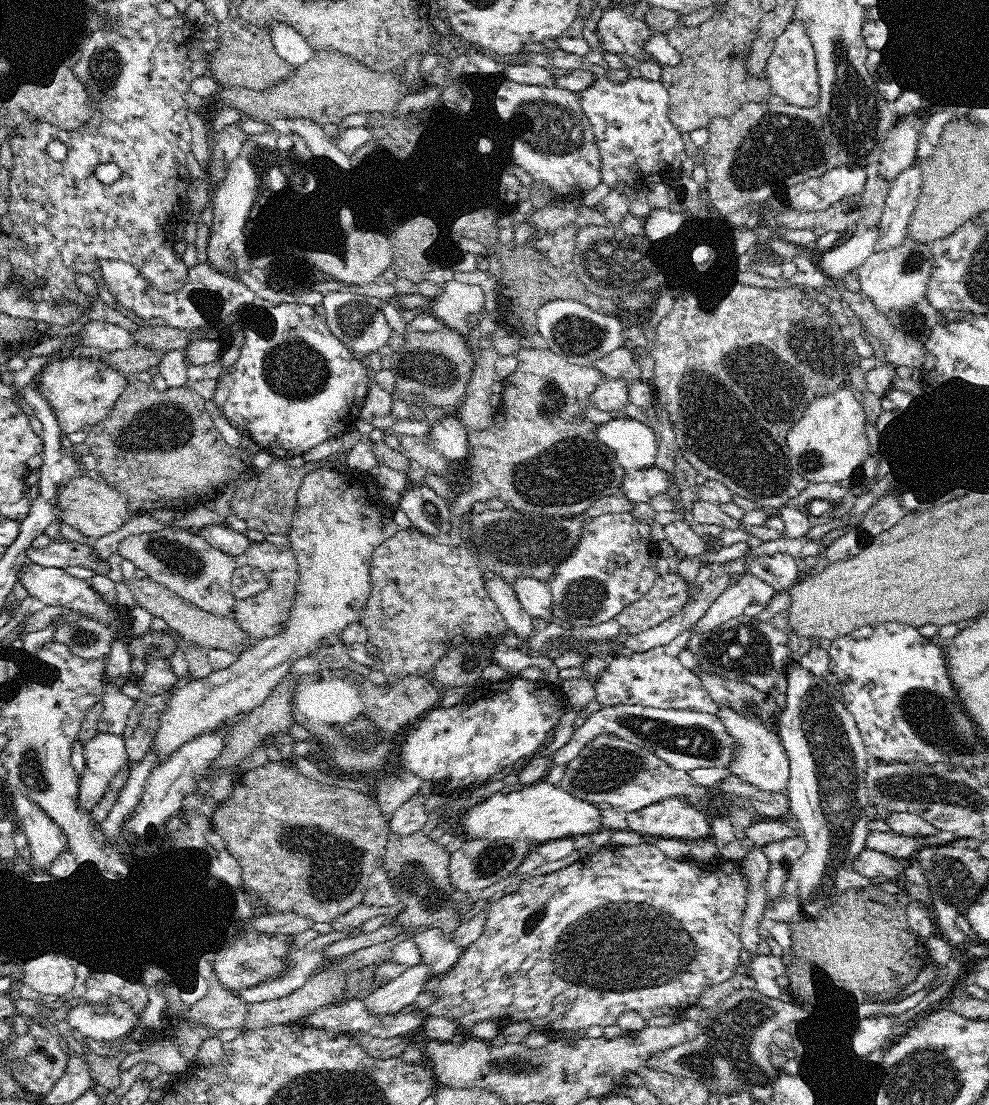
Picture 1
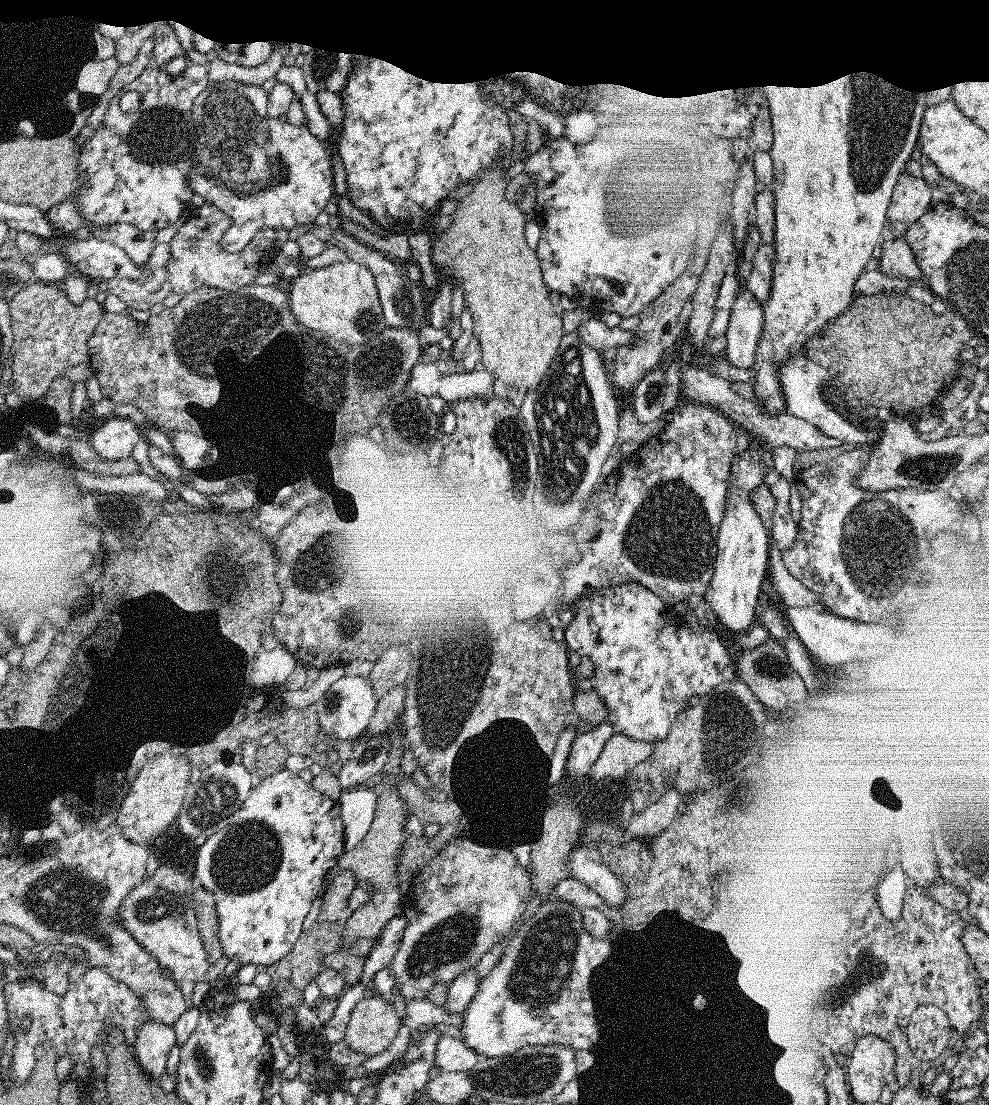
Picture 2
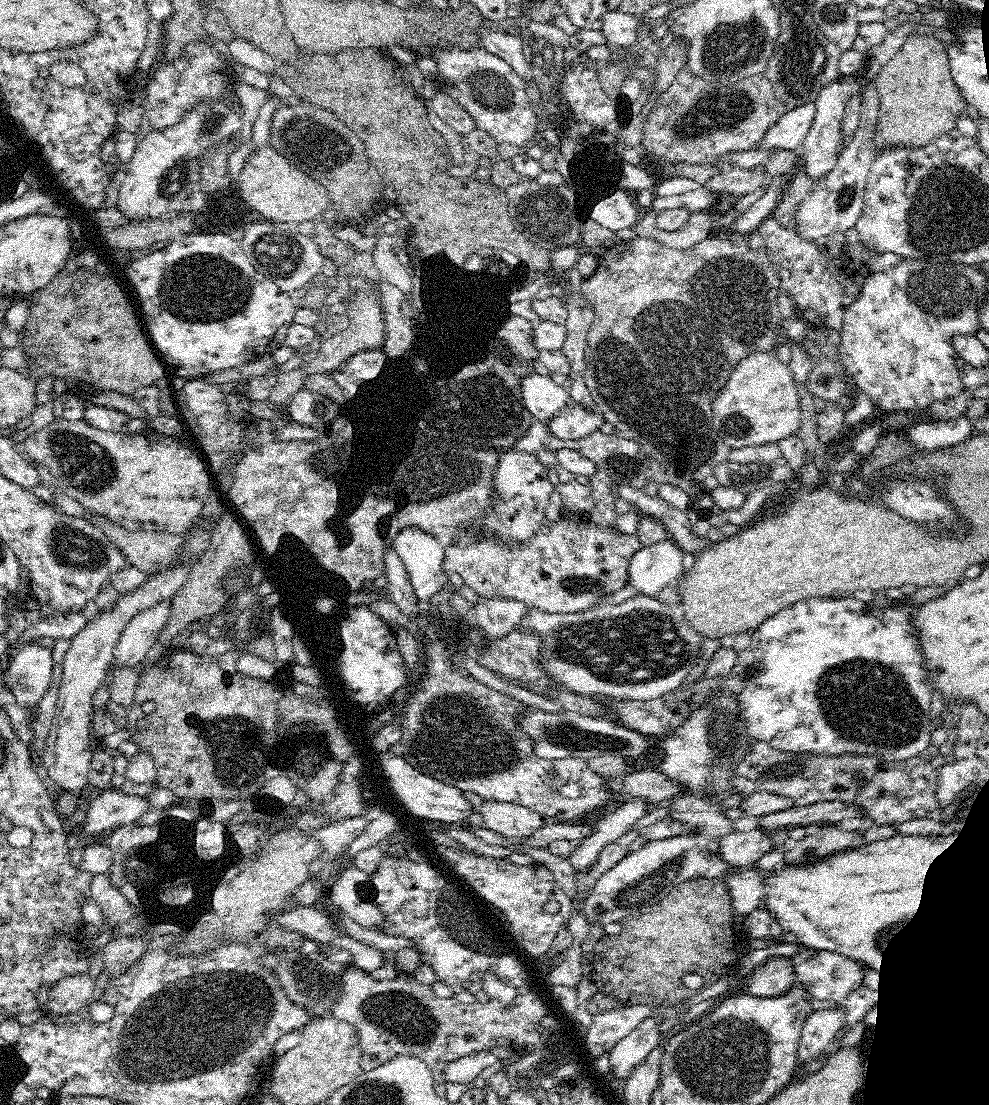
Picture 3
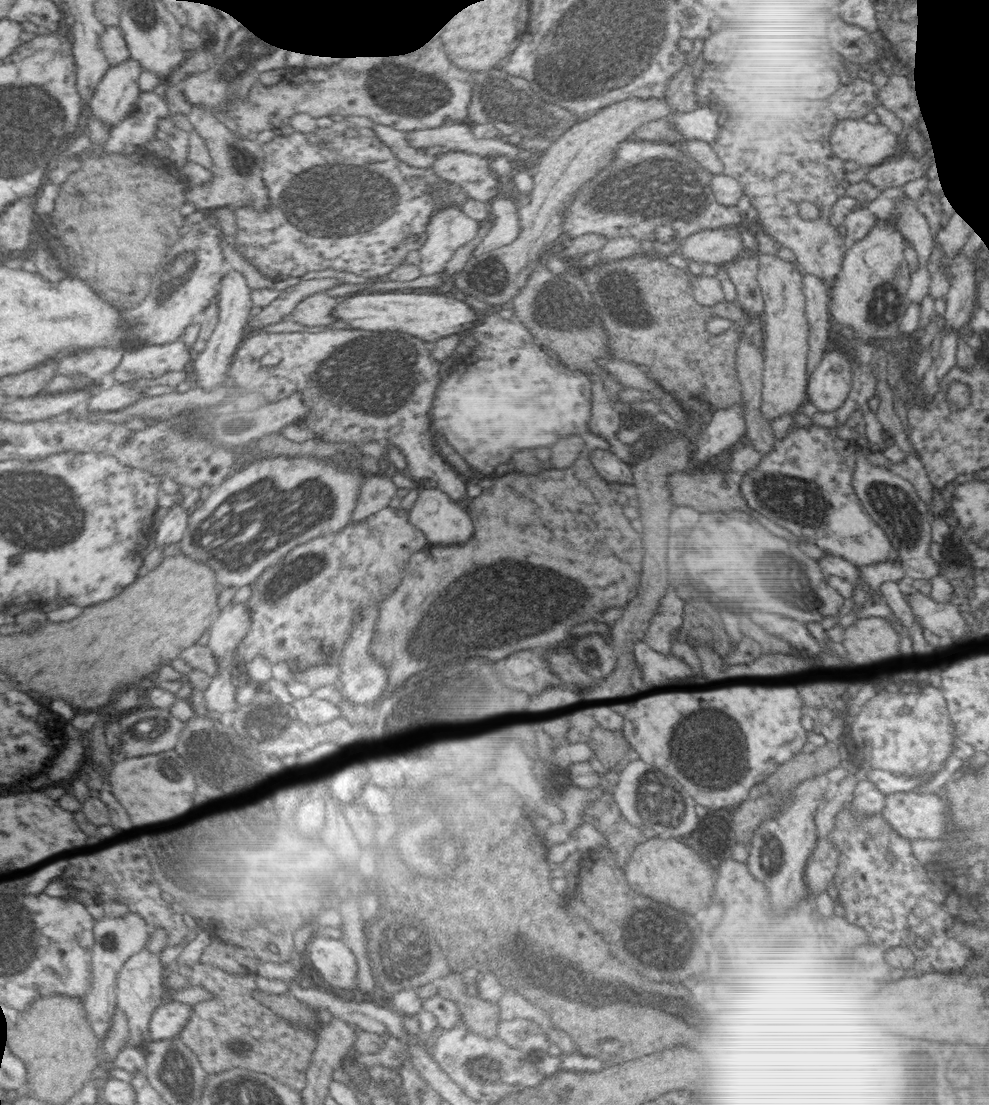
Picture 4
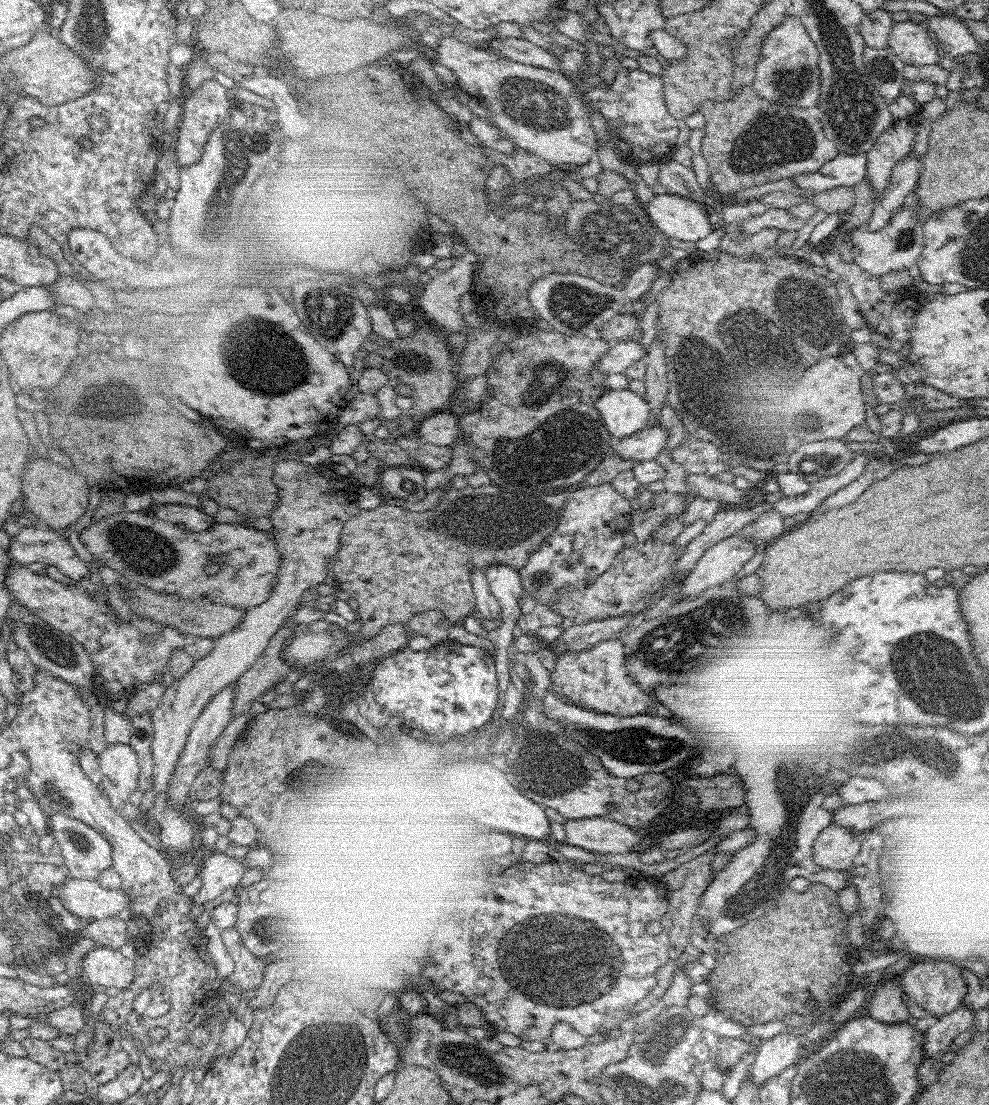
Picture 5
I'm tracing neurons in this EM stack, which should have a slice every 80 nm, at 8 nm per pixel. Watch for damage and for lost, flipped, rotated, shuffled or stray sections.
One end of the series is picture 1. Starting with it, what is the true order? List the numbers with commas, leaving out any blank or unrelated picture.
1, 5, 3, 4, 2

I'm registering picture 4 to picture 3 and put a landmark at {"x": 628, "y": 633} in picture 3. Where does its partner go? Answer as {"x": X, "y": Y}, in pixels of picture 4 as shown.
{"x": 252, "y": 544}

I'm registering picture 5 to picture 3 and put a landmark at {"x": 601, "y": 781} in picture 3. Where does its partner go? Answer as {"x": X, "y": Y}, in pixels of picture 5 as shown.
{"x": 679, "y": 787}

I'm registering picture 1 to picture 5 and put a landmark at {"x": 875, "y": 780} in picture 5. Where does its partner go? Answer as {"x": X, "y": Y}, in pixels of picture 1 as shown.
{"x": 904, "y": 811}

